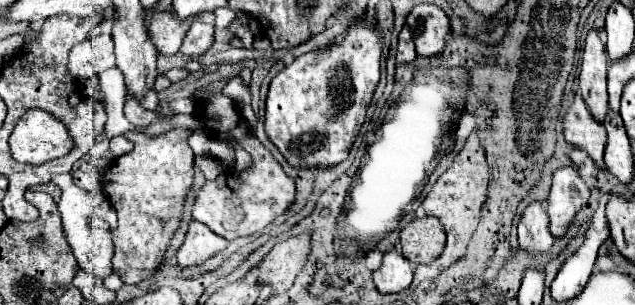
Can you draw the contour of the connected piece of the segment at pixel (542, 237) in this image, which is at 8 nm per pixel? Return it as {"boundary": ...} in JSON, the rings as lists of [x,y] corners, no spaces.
{"boundary":[[[532,202],[518,222],[518,242],[528,254],[550,252],[554,238],[548,232],[548,214],[544,202]]]}

